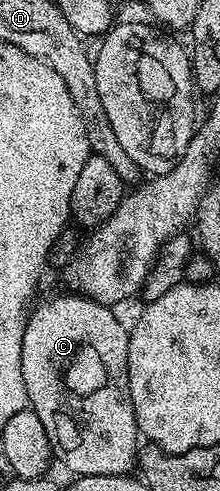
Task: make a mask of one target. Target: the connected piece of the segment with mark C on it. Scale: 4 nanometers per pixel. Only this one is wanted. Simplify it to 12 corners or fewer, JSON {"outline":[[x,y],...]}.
{"outline":[[55,295],[27,316],[21,373],[56,460],[125,475],[139,426],[129,331]]}

